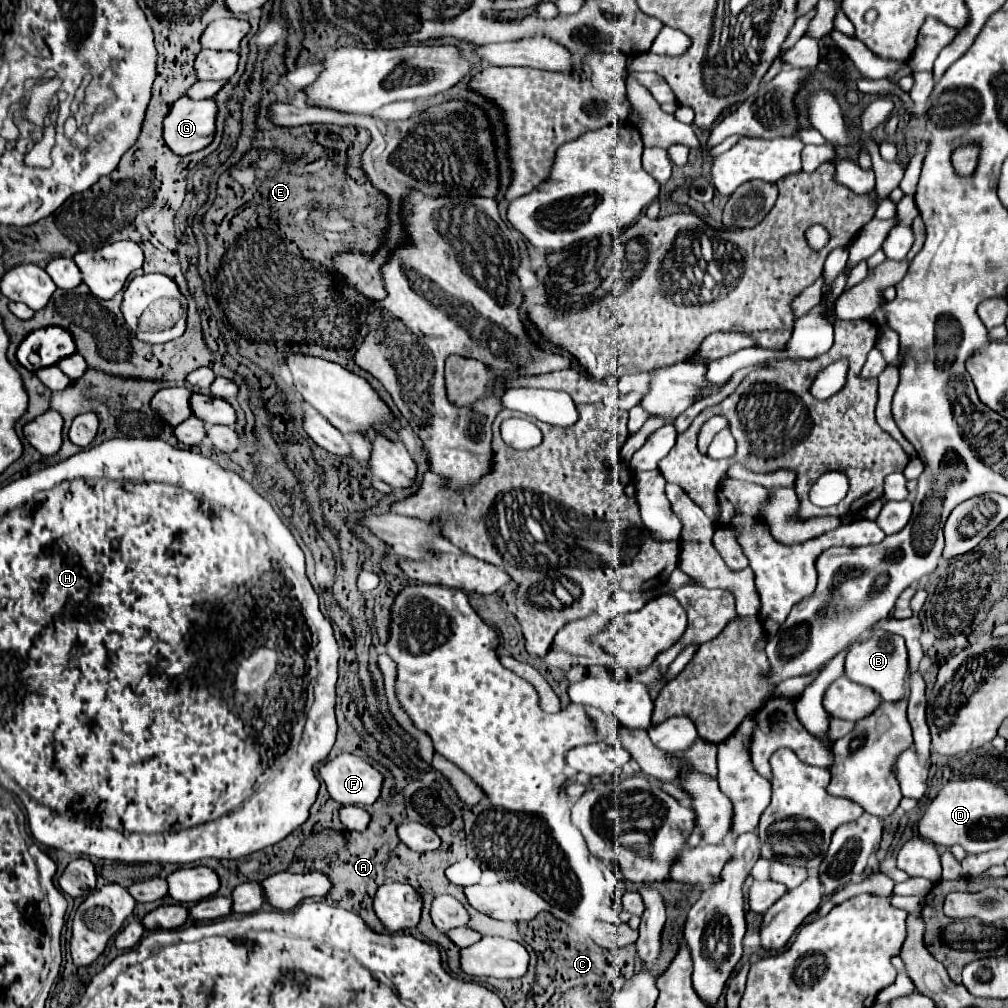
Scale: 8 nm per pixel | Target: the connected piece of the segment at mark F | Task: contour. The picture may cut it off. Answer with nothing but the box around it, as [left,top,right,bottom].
[318,753,384,805]

